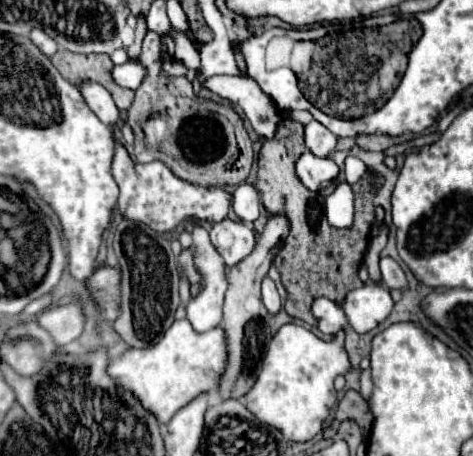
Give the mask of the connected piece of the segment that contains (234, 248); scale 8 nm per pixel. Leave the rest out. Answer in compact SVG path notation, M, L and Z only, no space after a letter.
M224 219L222 223L212 225L210 239L214 247L218 247L218 253L224 257L228 267L240 263L246 255L252 253L256 245L254 231L244 223L232 219Z

